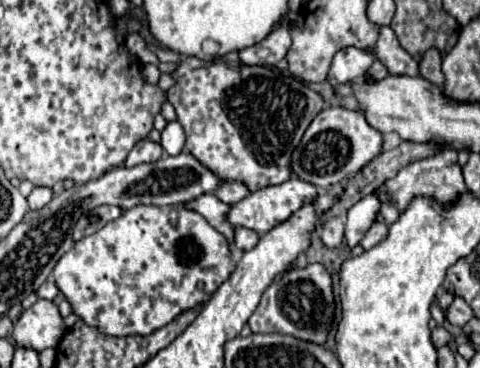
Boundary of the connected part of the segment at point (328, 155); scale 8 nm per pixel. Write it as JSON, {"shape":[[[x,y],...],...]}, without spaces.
{"shape":[[[342,106],[326,108],[306,128],[304,138],[300,140],[298,148],[294,150],[294,156],[290,158],[290,164],[294,168],[296,178],[306,180],[318,190],[322,190],[330,184],[346,180],[350,172],[354,174],[362,166],[366,166],[372,158],[378,156],[380,146],[382,134],[366,122],[362,112]]]}

